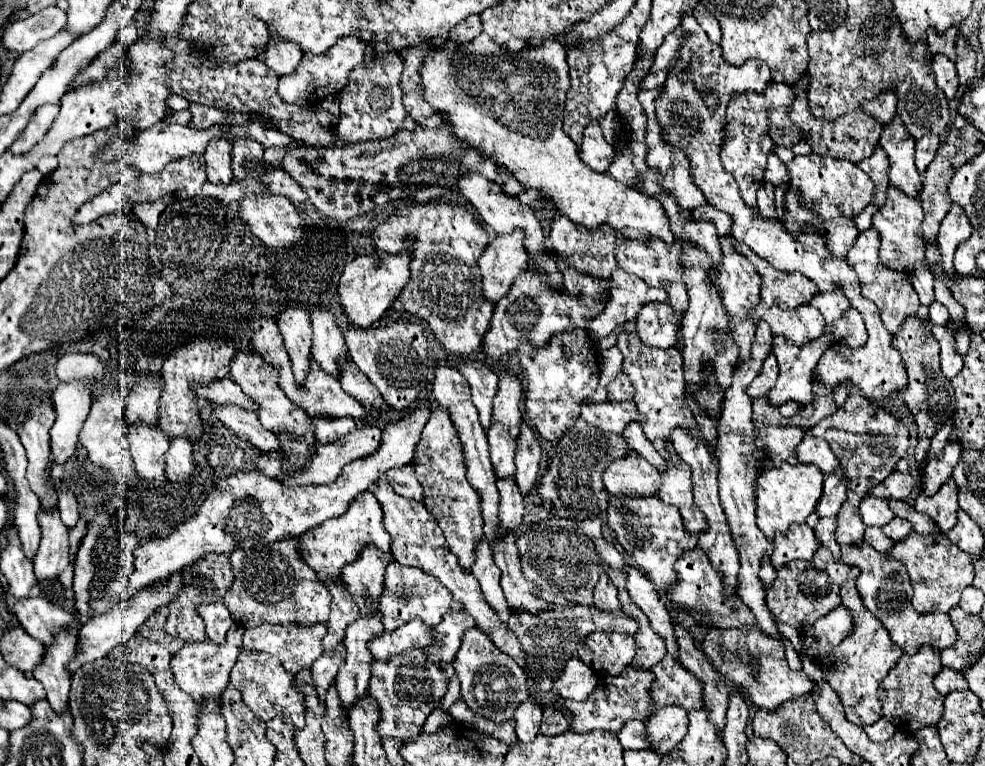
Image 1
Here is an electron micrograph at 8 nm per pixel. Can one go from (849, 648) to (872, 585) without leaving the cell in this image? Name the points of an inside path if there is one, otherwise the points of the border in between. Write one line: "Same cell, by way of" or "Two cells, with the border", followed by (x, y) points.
Two cells, with the border (855, 580), (857, 590), (867, 610), (877, 620), (881, 621), (881, 624), (891, 635), (891, 640), (904, 653)

